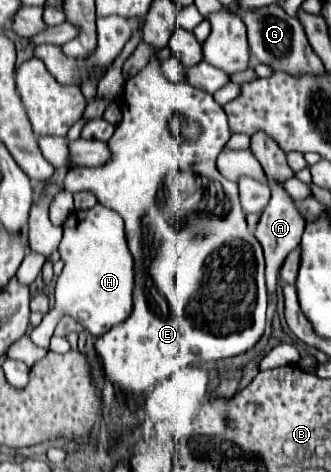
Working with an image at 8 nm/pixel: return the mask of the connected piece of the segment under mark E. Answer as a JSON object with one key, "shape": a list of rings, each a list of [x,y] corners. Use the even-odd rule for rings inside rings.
{"shape":[[[150,59],[150,63],[124,85],[122,121],[116,125],[116,131],[108,141],[112,149],[112,161],[96,169],[70,167],[64,179],[66,191],[94,191],[98,203],[118,211],[126,223],[126,239],[130,253],[134,255],[136,271],[134,311],[126,323],[98,337],[96,351],[102,359],[102,367],[108,379],[112,379],[114,385],[118,385],[118,389],[128,397],[136,397],[148,391],[162,377],[168,377],[176,369],[188,367],[194,361],[206,363],[242,355],[254,349],[264,335],[266,283],[262,247],[246,229],[238,185],[224,179],[216,169],[216,155],[224,149],[230,135],[228,117],[222,105],[214,101],[214,97],[198,91],[196,87],[190,87],[188,83],[170,83],[164,73],[158,71],[154,59]],[[174,113],[186,121],[198,123],[198,139],[186,139],[184,135],[174,139],[170,133],[170,119]],[[197,179],[200,205],[186,217],[184,223],[182,197],[187,197],[187,187],[194,187]]]}

